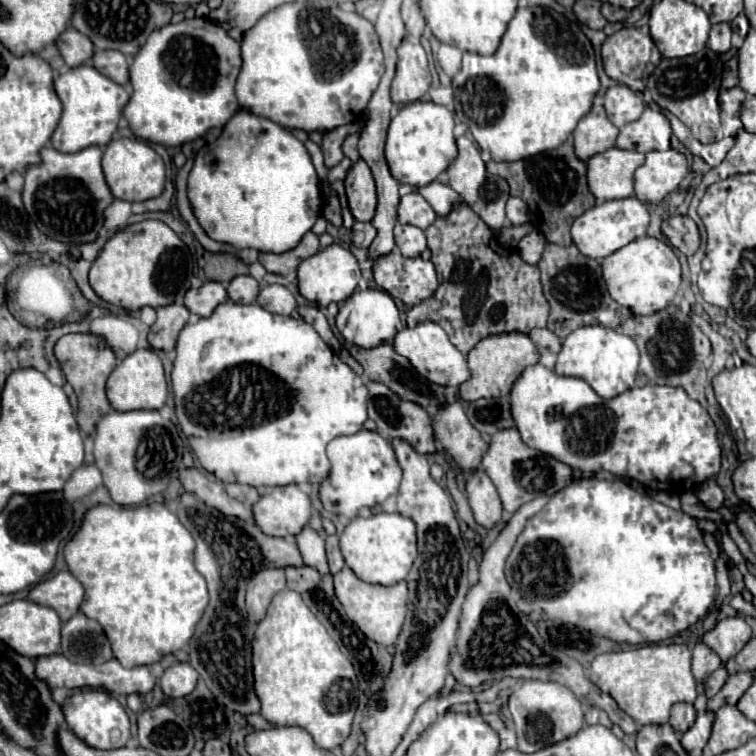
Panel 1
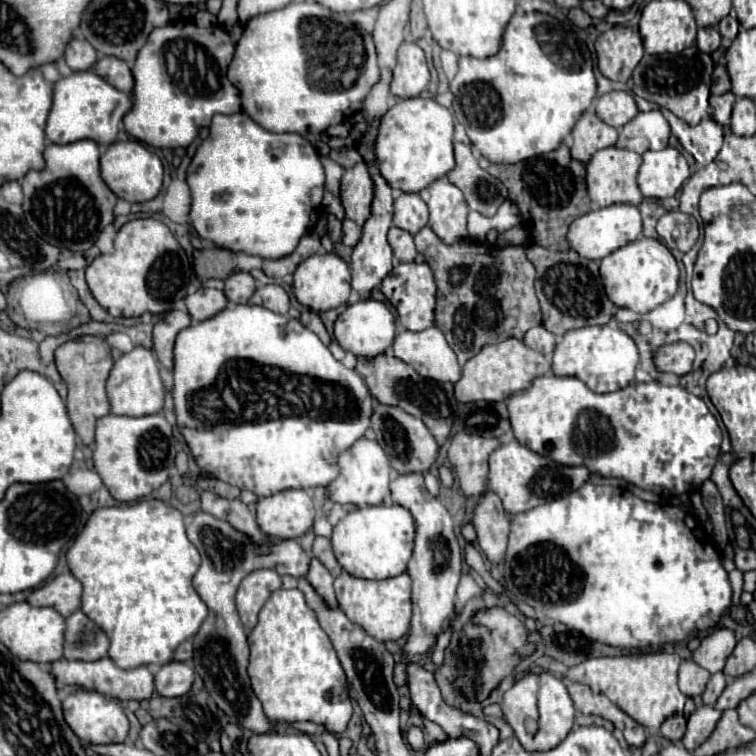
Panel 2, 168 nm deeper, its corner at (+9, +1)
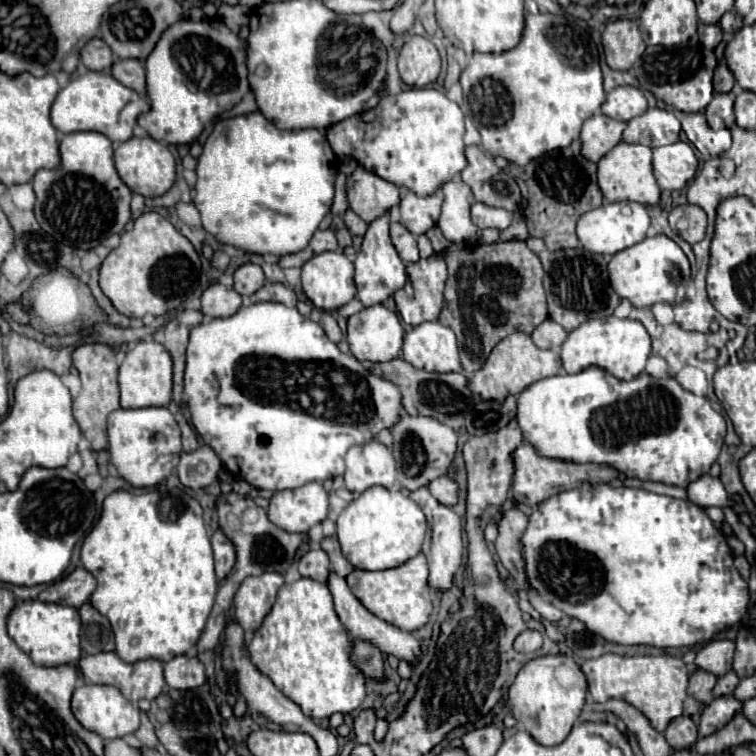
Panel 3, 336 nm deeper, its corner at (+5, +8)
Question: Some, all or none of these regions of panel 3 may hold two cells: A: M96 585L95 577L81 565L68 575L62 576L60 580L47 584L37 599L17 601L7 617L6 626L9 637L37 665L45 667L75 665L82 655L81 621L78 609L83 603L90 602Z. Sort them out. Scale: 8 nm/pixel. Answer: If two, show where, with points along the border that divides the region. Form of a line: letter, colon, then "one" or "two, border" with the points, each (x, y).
A: two, border (37, 599), (66, 604), (73, 606), (77, 610)

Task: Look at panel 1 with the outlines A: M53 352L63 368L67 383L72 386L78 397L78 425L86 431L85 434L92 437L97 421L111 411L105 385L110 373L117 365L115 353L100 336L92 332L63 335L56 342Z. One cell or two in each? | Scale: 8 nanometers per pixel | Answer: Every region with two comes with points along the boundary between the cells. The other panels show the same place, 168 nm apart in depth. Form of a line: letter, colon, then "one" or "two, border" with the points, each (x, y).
A: one

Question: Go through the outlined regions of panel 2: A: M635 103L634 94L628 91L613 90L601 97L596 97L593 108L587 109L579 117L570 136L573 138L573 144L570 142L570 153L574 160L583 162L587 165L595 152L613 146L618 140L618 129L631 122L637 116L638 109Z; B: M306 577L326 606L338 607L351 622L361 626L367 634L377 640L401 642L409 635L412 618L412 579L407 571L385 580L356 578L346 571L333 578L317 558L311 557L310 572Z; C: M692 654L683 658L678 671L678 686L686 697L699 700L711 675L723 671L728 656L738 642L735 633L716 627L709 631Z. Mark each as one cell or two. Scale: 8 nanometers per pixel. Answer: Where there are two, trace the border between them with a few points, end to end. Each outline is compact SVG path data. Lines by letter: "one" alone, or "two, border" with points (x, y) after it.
A: two, border (593, 108), (593, 111), (601, 119), (617, 129)
B: two, border (336, 578), (333, 581), (333, 589), (338, 606)
C: two, border (690, 655), (700, 667), (703, 667), (711, 674)

